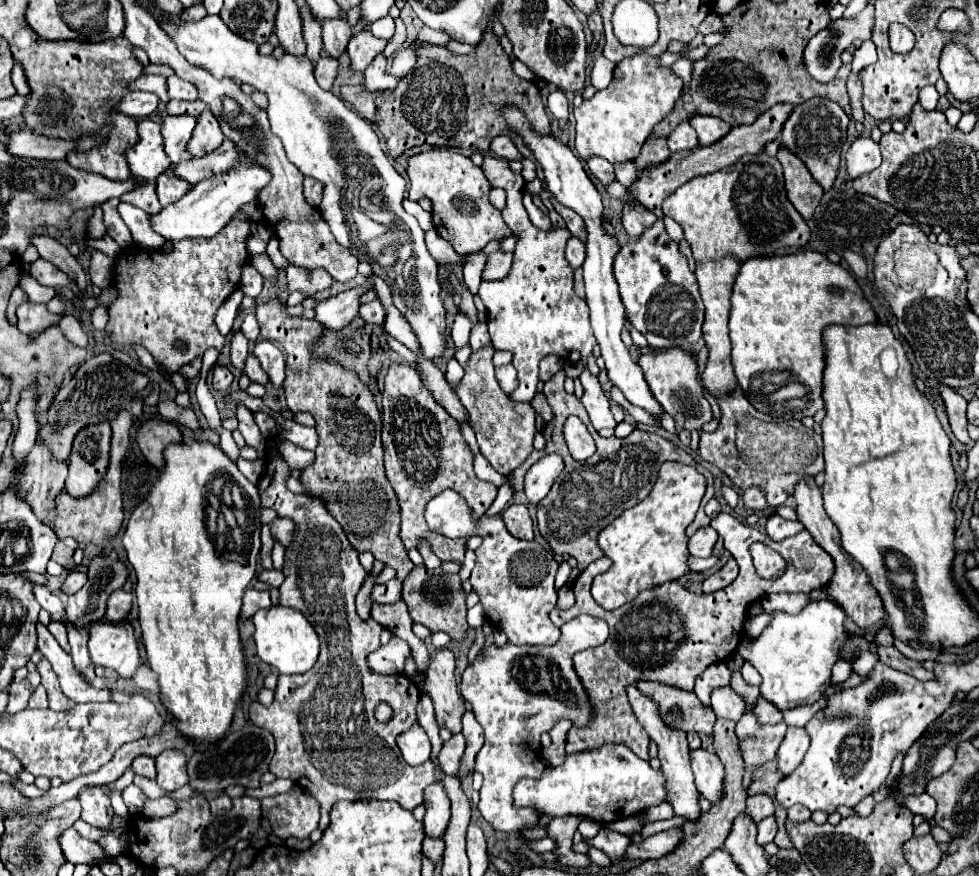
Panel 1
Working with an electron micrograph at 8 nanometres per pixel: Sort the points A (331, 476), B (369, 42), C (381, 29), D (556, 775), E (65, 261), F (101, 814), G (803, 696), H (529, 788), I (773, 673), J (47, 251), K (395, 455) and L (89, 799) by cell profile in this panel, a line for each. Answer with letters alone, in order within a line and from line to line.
A
B
C
D H
E J
F L
G I
K

